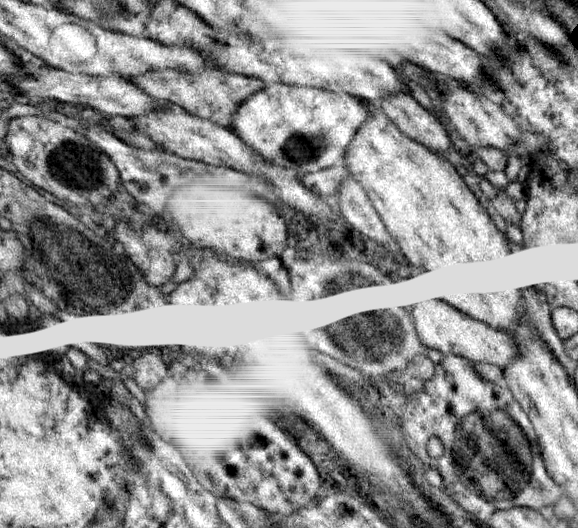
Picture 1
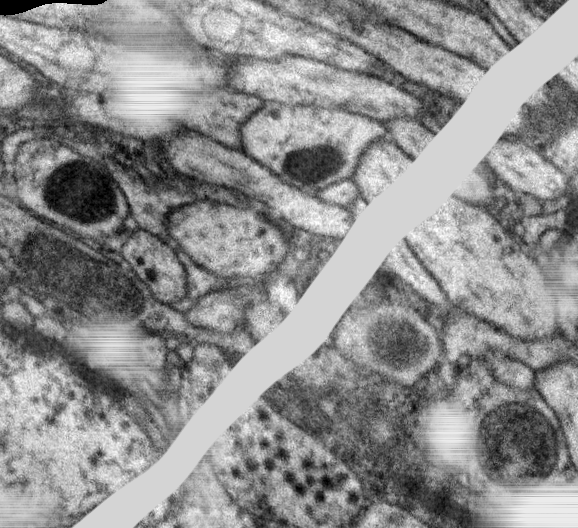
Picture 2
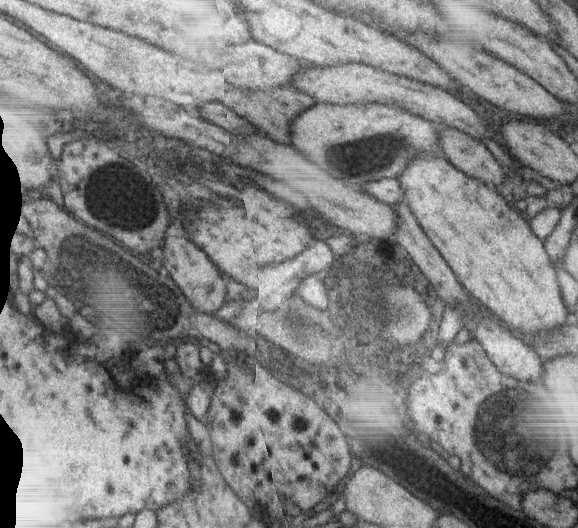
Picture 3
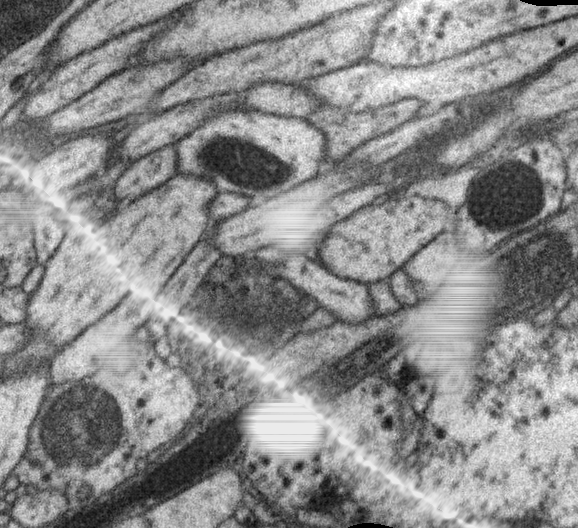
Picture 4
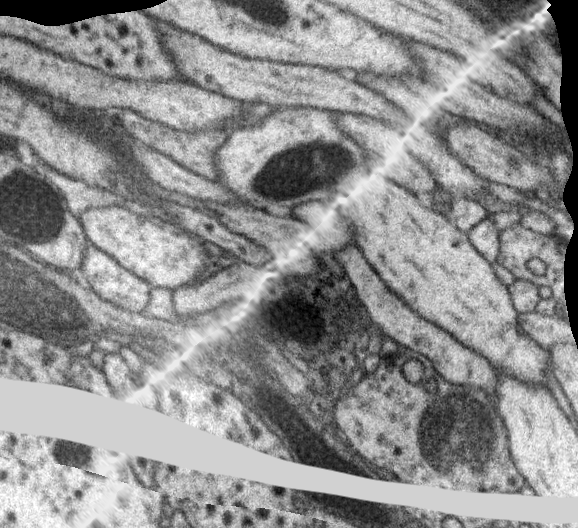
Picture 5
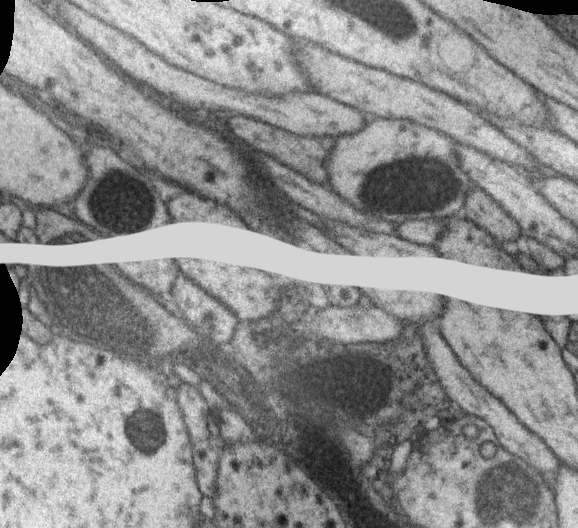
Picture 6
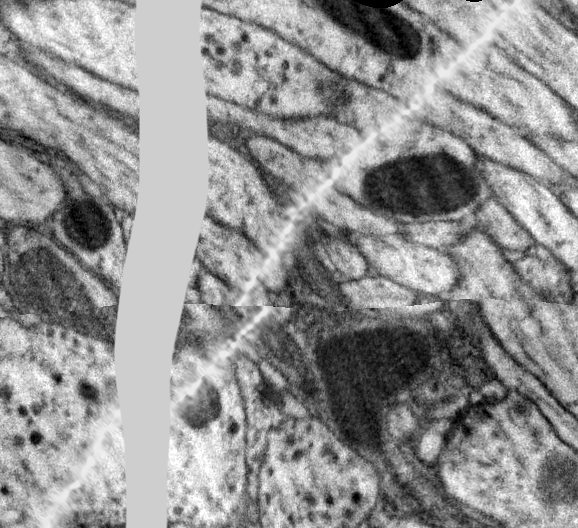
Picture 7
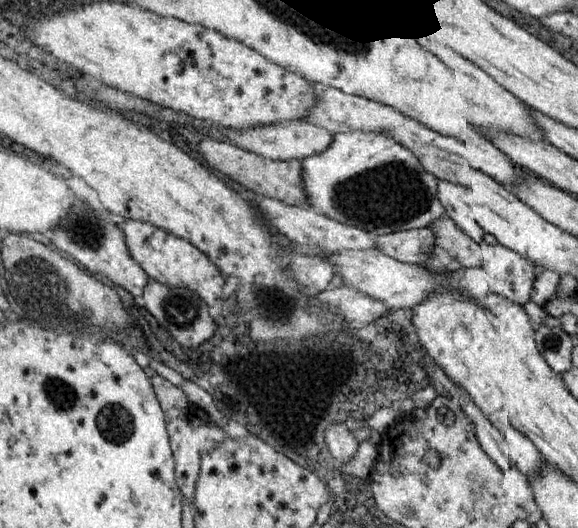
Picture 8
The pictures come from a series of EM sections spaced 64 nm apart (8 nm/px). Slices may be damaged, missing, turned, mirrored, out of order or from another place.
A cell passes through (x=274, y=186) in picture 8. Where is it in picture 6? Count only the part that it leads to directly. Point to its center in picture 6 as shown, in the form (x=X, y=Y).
(x=306, y=155)

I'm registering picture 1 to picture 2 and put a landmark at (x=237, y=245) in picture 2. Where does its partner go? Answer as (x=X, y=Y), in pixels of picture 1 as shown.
(x=228, y=227)

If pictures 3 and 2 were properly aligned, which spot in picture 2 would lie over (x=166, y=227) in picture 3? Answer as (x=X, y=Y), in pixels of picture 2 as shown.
(x=128, y=220)

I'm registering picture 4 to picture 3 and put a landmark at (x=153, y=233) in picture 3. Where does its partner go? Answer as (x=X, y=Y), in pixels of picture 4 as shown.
(x=472, y=231)

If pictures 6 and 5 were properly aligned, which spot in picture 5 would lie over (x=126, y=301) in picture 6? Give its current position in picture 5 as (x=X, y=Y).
(x=42, y=283)

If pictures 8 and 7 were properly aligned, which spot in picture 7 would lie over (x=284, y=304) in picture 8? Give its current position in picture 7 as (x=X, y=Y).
(x=334, y=289)

